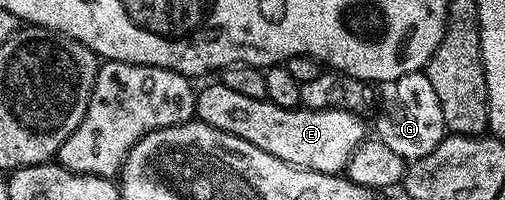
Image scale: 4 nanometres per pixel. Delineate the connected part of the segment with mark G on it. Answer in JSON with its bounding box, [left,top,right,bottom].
[375,71,448,162]

